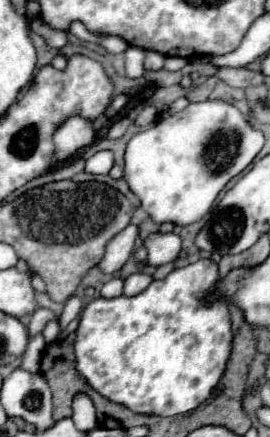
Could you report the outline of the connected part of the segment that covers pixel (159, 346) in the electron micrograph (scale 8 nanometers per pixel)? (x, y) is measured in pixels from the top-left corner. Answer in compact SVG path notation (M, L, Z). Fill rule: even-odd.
M205 256L193 264L175 268L163 280L153 280L149 288L137 296L117 296L111 300L95 298L83 308L79 328L75 332L77 374L83 376L103 398L123 404L137 414L177 416L195 410L217 390L233 352L231 316L217 284L219 264ZM209 294L213 294L211 302L207 300Z

